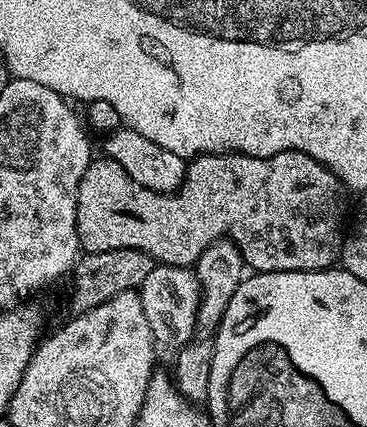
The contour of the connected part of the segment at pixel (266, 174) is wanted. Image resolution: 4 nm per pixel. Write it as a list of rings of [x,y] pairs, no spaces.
[[[285,150],[281,154],[272,156],[247,156],[244,152],[210,152],[204,156],[194,157],[188,163],[187,173],[181,182],[177,192],[154,192],[141,182],[133,182],[117,162],[106,158],[92,159],[91,165],[85,170],[85,174],[79,179],[77,190],[77,234],[79,235],[79,246],[84,253],[104,252],[105,250],[141,250],[154,258],[156,264],[168,264],[178,268],[191,268],[201,258],[201,254],[213,242],[224,238],[233,241],[243,255],[244,265],[255,272],[322,272],[325,268],[336,267],[340,263],[343,254],[343,242],[345,239],[345,228],[343,232],[343,219],[347,216],[348,189],[334,176],[328,168],[317,158],[309,158],[309,154],[297,150]]]

